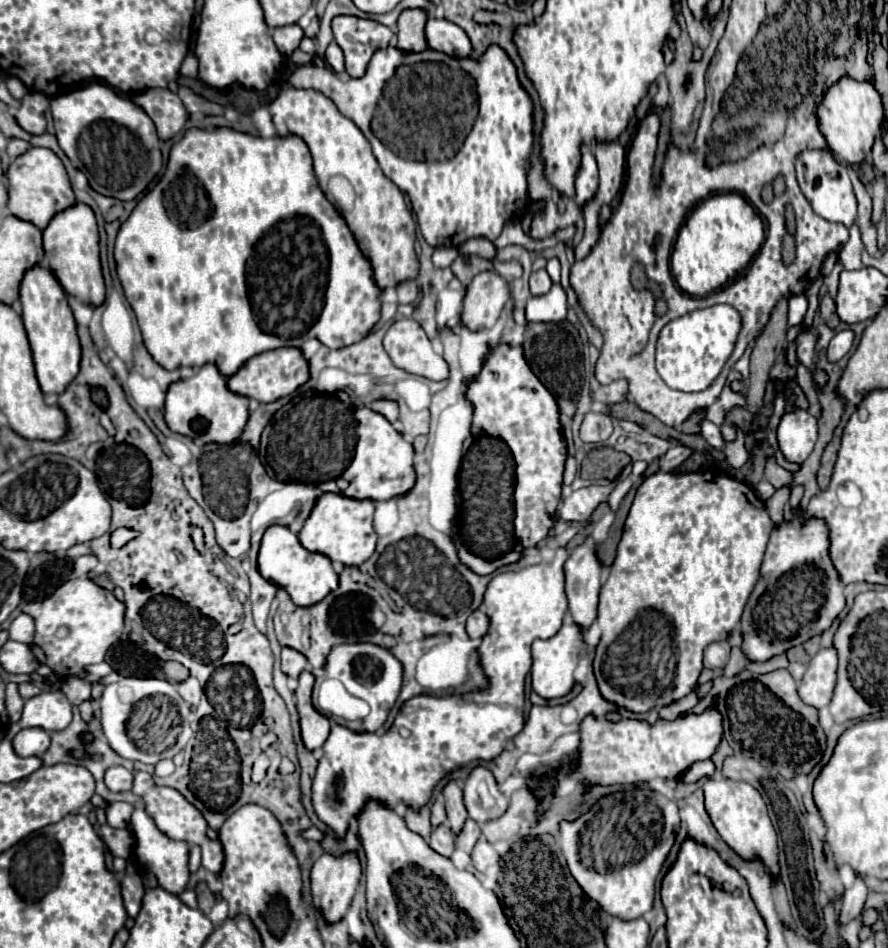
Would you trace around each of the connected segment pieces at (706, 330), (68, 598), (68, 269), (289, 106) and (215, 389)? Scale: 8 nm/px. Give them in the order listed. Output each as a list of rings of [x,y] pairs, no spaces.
[[[711,306],[693,310],[681,318],[663,326],[655,346],[655,364],[659,376],[667,386],[683,392],[697,392],[711,386],[711,382],[723,370],[727,358],[733,352],[737,334],[741,328],[741,316],[731,306]]]
[[[89,578],[65,582],[49,598],[25,604],[23,612],[35,620],[35,640],[31,644],[35,658],[47,664],[61,680],[69,676],[83,678],[85,666],[103,662],[109,646],[123,634],[123,602]]]
[[[75,204],[69,210],[57,214],[43,230],[43,248],[49,258],[49,268],[61,282],[61,286],[83,304],[101,306],[105,300],[105,282],[101,274],[99,258],[99,230],[93,210],[87,204]]]
[[[283,88],[269,104],[269,114],[279,136],[297,134],[309,146],[313,170],[323,192],[327,192],[327,182],[333,176],[343,176],[351,182],[355,202],[353,210],[343,214],[343,220],[347,222],[361,254],[371,262],[373,280],[381,294],[385,294],[387,288],[395,288],[401,282],[417,278],[419,258],[414,249],[416,222],[405,204],[403,192],[381,172],[363,132],[317,90]]]
[[[205,364],[193,378],[173,382],[165,400],[167,426],[191,440],[205,444],[231,444],[245,430],[249,420],[249,398],[235,394],[227,388],[225,376],[213,364]]]

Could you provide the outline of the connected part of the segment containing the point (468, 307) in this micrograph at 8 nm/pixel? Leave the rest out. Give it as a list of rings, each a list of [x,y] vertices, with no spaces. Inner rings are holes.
[[[481,272],[467,286],[465,306],[463,306],[463,324],[471,330],[489,328],[497,322],[509,292],[509,282],[497,272]]]

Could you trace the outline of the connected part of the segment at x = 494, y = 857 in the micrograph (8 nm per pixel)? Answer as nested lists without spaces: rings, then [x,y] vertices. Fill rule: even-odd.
[[[481,836],[481,838],[477,840],[473,852],[471,852],[471,858],[473,858],[473,866],[475,866],[479,872],[485,872],[487,866],[491,866],[491,864],[495,864],[495,862],[499,860],[499,854],[497,854],[497,850],[493,848],[493,844],[489,844],[485,836]]]

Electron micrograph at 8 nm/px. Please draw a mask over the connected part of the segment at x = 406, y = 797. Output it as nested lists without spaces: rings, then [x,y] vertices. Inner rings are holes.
[[[557,548],[553,562],[549,564],[537,564],[523,568],[519,572],[505,572],[497,574],[485,592],[483,606],[487,606],[487,614],[491,618],[489,632],[485,634],[479,654],[481,654],[481,666],[485,668],[485,674],[489,678],[489,686],[479,692],[471,694],[457,694],[457,696],[425,696],[419,694],[411,700],[407,700],[393,726],[387,734],[371,734],[371,732],[355,732],[347,726],[333,724],[331,734],[327,742],[323,744],[325,756],[319,760],[319,768],[313,780],[313,806],[317,816],[333,828],[339,836],[345,834],[349,822],[353,816],[357,816],[357,810],[369,800],[369,798],[381,798],[389,808],[395,808],[397,802],[403,802],[411,808],[421,808],[427,804],[433,786],[449,774],[459,764],[469,762],[487,762],[505,750],[507,742],[521,732],[523,728],[523,716],[519,714],[519,706],[523,704],[523,688],[525,688],[525,676],[531,670],[531,642],[533,638],[551,638],[561,628],[563,614],[567,612],[567,596],[565,596],[565,572],[563,564],[569,558],[567,548]]]

